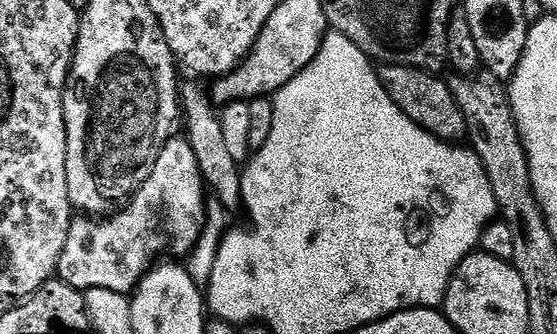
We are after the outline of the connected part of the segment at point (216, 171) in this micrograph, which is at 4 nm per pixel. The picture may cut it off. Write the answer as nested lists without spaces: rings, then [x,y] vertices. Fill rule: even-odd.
[[[190,83],[187,85],[187,87],[185,84],[185,86],[183,86],[180,91],[180,115],[181,115],[181,118],[184,120],[184,127],[186,123],[186,131],[184,131],[184,137],[187,140],[189,140],[190,144],[192,145],[192,149],[196,153],[196,161],[200,165],[200,173],[202,174],[202,182],[206,184],[209,194],[213,196],[213,198],[218,199],[220,205],[224,207],[226,212],[234,213],[235,212],[234,210],[236,209],[239,210],[239,208],[242,207],[242,171],[240,170],[240,164],[238,164],[238,162],[234,160],[234,158],[232,157],[232,152],[227,148],[227,145],[224,141],[224,133],[220,129],[219,112],[216,110],[215,104],[211,101],[211,98],[207,95],[207,92],[205,95],[205,93],[202,92],[201,89],[198,88],[196,84]]]

